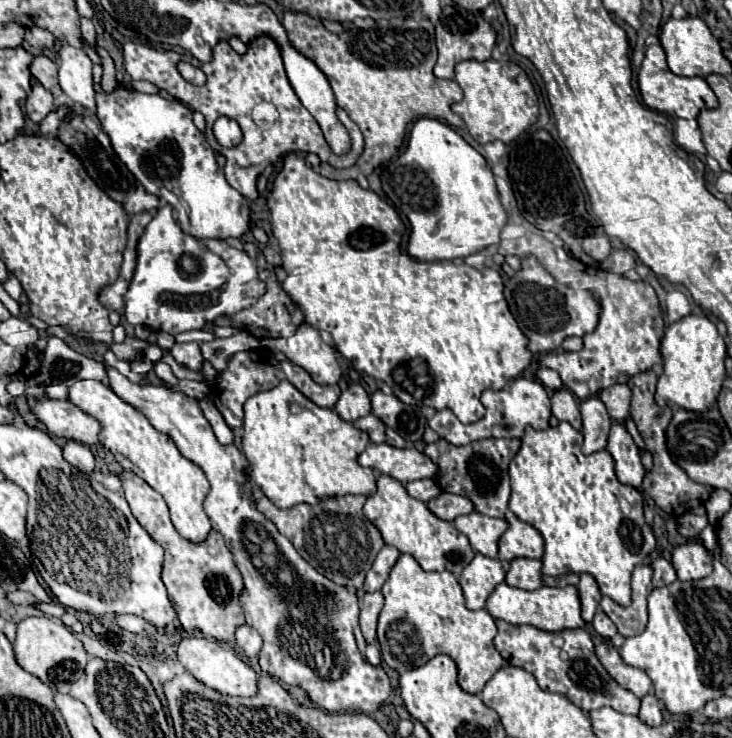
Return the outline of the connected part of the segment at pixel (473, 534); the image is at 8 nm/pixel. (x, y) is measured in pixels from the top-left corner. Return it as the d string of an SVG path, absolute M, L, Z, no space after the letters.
M472 512L456 518L452 524L468 536L476 552L488 558L498 558L498 540L508 530L508 522L504 518L490 518L480 512Z

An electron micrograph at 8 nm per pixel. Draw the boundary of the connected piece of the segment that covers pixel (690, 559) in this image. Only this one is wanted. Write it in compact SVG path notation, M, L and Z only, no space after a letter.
M686 542L674 548L672 564L680 580L700 580L712 572L712 552L700 542Z

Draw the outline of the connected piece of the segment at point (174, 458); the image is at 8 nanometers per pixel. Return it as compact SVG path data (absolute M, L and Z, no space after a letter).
M78 380L78 384L72 384L68 388L68 400L76 404L86 414L98 418L102 422L100 442L118 456L116 460L124 466L124 470L138 472L142 480L146 480L156 492L162 494L170 508L172 522L176 530L192 542L202 542L208 532L212 530L212 524L202 508L202 502L210 490L210 484L206 480L206 474L202 468L198 468L192 460L186 460L182 452L178 452L178 446L170 436L164 432L158 432L142 412L138 412L134 406L126 404L120 396L112 392L112 388L104 386L98 380Z

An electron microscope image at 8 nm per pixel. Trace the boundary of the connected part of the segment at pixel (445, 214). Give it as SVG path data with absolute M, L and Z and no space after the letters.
M418 118L406 150L382 170L382 188L410 222L408 254L416 260L454 260L500 242L506 210L500 204L494 174L458 132L436 118Z

